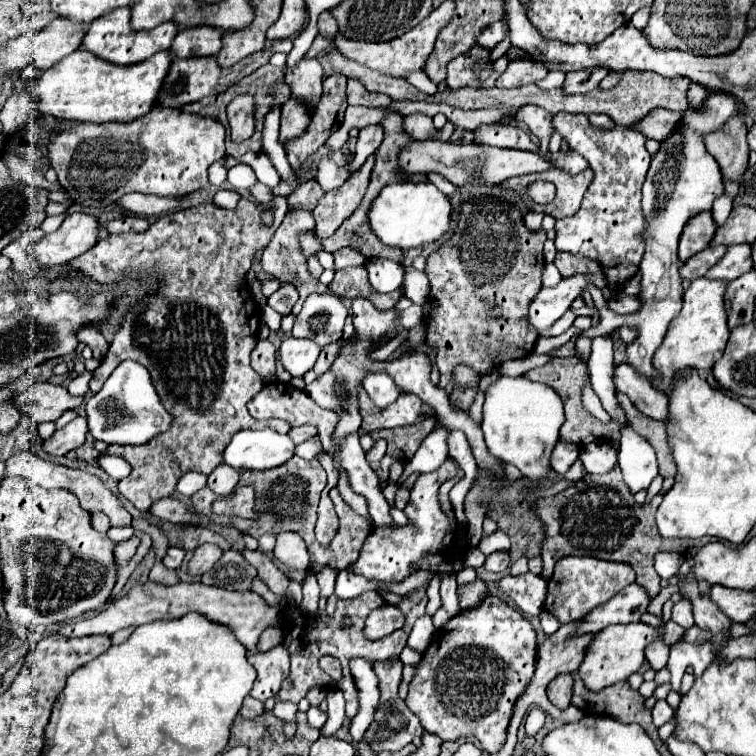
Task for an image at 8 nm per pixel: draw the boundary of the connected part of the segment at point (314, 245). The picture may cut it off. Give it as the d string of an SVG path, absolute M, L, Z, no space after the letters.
M302 233L302 235L298 235L298 241L300 241L300 249L302 249L302 253L304 253L306 257L310 257L310 255L314 255L316 251L322 249L320 243L318 243L318 239L312 237L312 233Z

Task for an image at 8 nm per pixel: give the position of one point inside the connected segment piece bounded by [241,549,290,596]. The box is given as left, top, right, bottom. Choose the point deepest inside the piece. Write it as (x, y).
(277, 582)

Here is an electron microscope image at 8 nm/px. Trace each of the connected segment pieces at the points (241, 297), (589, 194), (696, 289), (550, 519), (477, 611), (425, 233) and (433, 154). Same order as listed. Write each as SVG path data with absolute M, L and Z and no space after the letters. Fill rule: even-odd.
M276 197L270 205L240 201L240 205L230 211L216 207L214 203L196 205L196 207L160 217L146 233L126 233L126 235L104 237L90 251L70 261L80 273L90 275L98 283L118 283L118 281L124 281L126 275L134 275L134 273L144 273L144 275L156 273L160 277L158 319L150 319L150 307L132 305L126 311L120 329L114 333L108 353L104 355L100 367L94 371L94 377L90 379L90 391L98 393L120 361L124 359L138 361L146 365L146 369L150 369L154 387L162 397L164 407L168 409L168 413L174 413L178 421L178 425L170 433L158 435L150 443L110 445L104 453L100 453L100 455L118 455L132 465L132 473L118 483L118 489L140 511L148 511L156 499L168 497L174 491L174 485L184 471L192 469L208 475L216 465L222 463L222 455L220 455L222 447L230 443L234 433L242 429L266 429L266 427L278 433L284 433L290 429L288 423L286 423L286 429L282 429L280 421L258 421L248 413L248 407L246 407L246 403L254 395L258 395L264 385L260 375L250 367L250 351L256 345L256 337L260 329L260 309L256 309L250 293L246 291L248 285L244 281L244 273L250 269L254 253L258 249L264 249L270 243L286 211L288 211L288 205L284 197ZM260 207L274 209L274 223L270 229L262 229Z
M560 111L554 115L552 125L574 153L588 159L590 169L594 171L594 179L584 193L580 211L556 221L556 249L600 261L608 289L618 293L624 283L636 275L644 253L642 229L646 223L640 209L640 189L650 167L650 153L644 147L646 137L628 127L602 131L592 127L582 113Z
M700 277L692 281L690 287L684 291L684 307L680 315L670 323L664 343L658 347L658 353L654 355L654 365L658 365L658 371L662 373L662 377L666 377L666 381L670 381L670 377L674 377L676 371L682 371L686 367L710 371L714 363L722 357L730 333L724 303L726 289L726 281Z
M618 467L610 473L604 475L586 475L584 479L576 481L570 489L558 493L556 497L546 497L546 499L538 499L538 513L542 513L542 521L546 521L546 545L542 547L542 559L544 559L544 571L542 577L548 579L554 563L560 557L566 555L590 555L590 557L602 557L606 561L626 561L634 567L636 571L636 583L640 583L642 587L646 587L646 591L650 593L650 597L656 597L660 591L660 577L654 569L654 555L660 551L674 551L672 543L668 539L662 539L656 523L654 523L654 513L662 502L664 493L674 485L674 478L665 478L662 485L661 493L658 493L650 503L646 505L636 505L630 513L630 507L626 507L626 499L622 499L622 491L620 491L620 501L618 501L618 485L624 485L624 479L618 477Z
M488 595L478 607L472 607L472 609L466 609L466 611L460 611L456 617L452 617L444 627L440 627L434 635L434 639L430 641L430 647L424 651L424 657L418 665L418 671L414 675L414 681L410 683L410 689L408 689L408 697L406 697L406 705L408 709L420 719L422 727L426 731L432 731L434 735L438 735L442 741L458 741L460 737L476 737L482 745L482 749L490 755L498 753L502 749L502 745L506 743L506 733L508 733L508 725L510 725L510 719L512 719L512 713L514 713L514 705L516 701L520 699L520 695L526 691L526 687L530 685L532 681L532 675L534 675L534 669L536 669L536 633L534 633L534 627L530 625L528 619L524 619L516 609L512 609L504 599L496 597L496 595Z
M398 183L384 187L378 197L372 203L372 209L368 213L370 227L374 233L390 247L400 249L412 249L422 247L424 243L436 243L440 241L452 223L454 207L450 199L432 183Z
M416 141L408 145L402 151L402 169L406 173L440 173L454 185L486 185L486 183L498 183L514 175L524 173L540 173L552 169L552 161L540 157L532 151L520 151L520 149L500 149L490 145L456 145L456 143L444 143L444 141Z

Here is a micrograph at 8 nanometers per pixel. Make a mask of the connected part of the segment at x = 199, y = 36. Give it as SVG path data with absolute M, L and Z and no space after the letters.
M210 25L182 29L170 47L170 51L176 57L206 57L216 55L220 49L222 49L222 29Z

